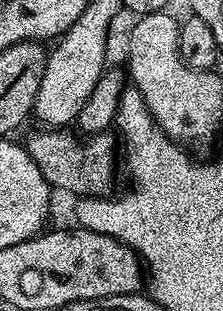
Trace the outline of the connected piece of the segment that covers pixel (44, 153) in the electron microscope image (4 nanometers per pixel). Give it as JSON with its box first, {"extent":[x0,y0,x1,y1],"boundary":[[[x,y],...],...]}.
{"extent":[23,128,119,196],"boundary":[[[37,128],[37,131],[30,136],[29,139],[24,139],[23,145],[26,152],[31,156],[31,160],[35,160],[35,164],[39,164],[39,172],[43,172],[43,176],[49,181],[50,187],[61,190],[70,190],[76,196],[105,196],[110,192],[109,189],[113,186],[113,177],[117,174],[117,166],[119,170],[119,146],[113,143],[112,133],[91,134],[84,139],[85,154],[81,151],[82,139],[76,133],[70,132],[65,128]]]}

